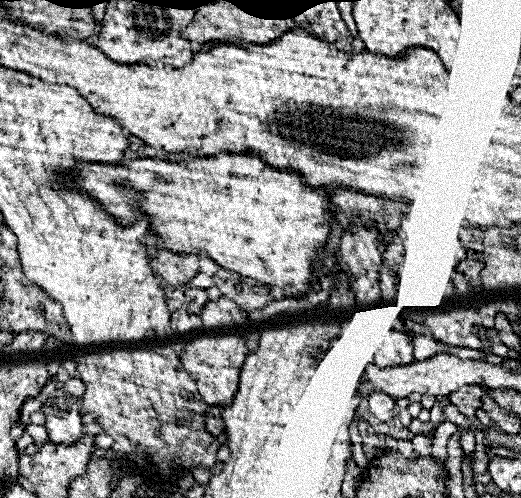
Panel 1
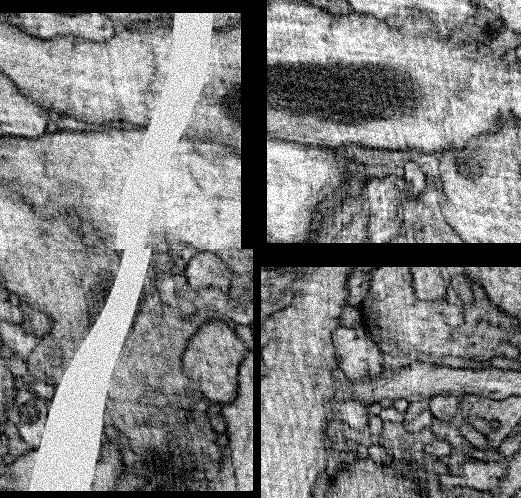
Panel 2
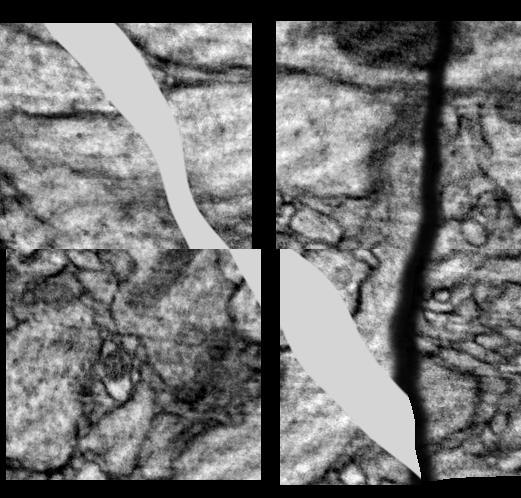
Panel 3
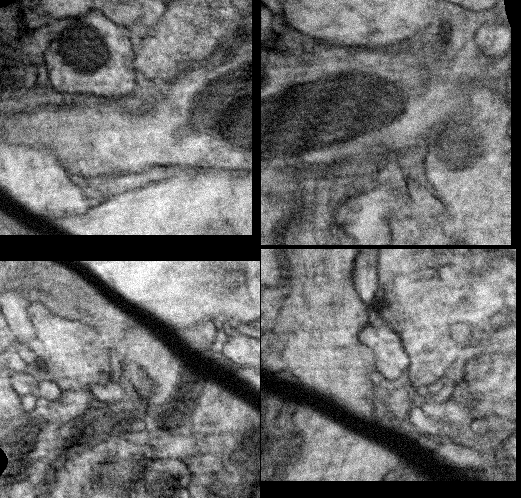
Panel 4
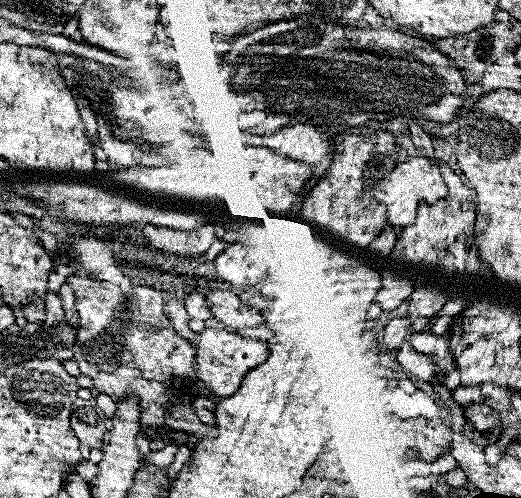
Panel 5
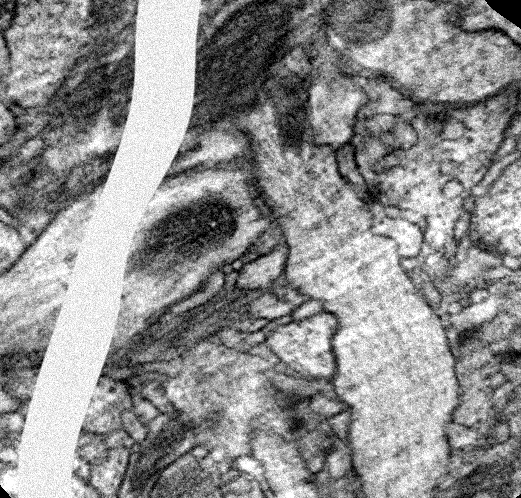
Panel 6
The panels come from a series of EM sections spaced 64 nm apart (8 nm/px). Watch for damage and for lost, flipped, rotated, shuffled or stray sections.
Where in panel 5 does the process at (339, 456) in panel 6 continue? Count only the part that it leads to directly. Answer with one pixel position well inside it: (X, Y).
(164, 458)

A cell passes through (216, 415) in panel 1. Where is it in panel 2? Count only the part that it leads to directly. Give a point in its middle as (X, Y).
(214, 413)

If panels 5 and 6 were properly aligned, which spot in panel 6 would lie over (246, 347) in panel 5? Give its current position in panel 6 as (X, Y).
(310, 323)

